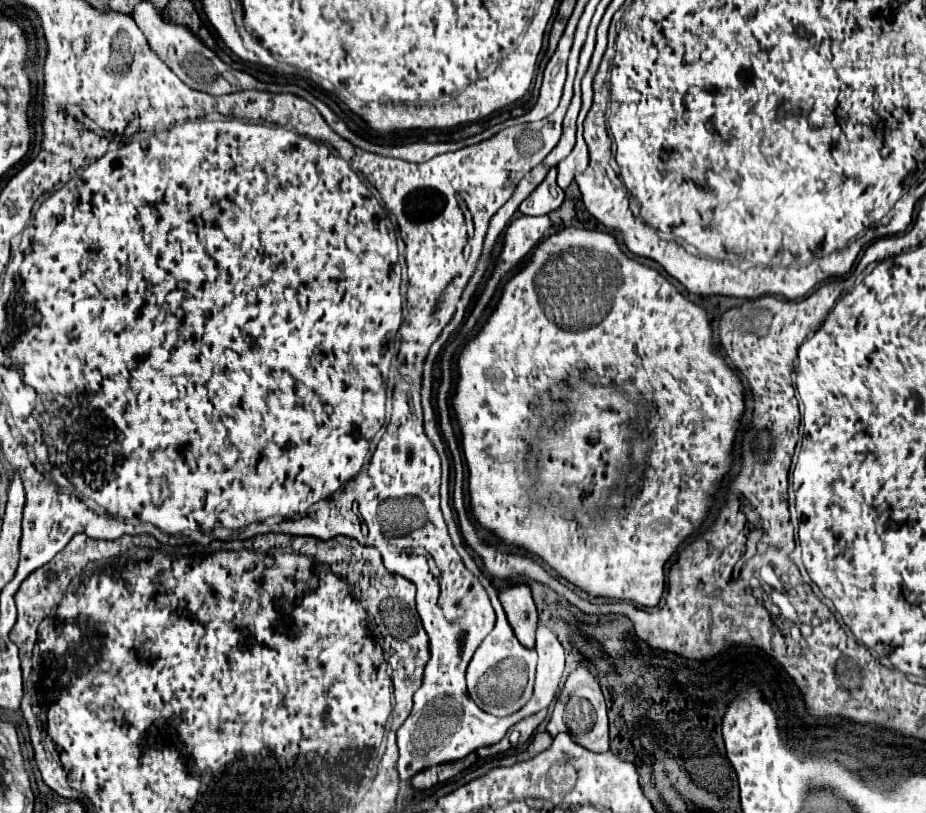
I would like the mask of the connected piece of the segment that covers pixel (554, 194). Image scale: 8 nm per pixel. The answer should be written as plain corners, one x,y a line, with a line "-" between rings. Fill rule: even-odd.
551,168
547,178
543,180
543,184
539,184
533,190
533,194
527,196
521,202
521,206
519,206
521,214
525,214
525,216
545,216
545,214
557,210
563,204
565,192
557,186
555,178
557,178
557,170

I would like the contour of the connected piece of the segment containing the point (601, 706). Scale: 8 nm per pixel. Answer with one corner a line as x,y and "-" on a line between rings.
579,664
575,672
569,674
547,724
547,732
557,736
559,732
569,732
577,744
591,752
607,752
609,750
609,724
607,724
607,706
601,692
599,682
589,672
585,664

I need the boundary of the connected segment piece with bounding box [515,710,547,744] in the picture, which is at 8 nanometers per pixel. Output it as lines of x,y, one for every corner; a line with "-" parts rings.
541,710
541,712
537,712
537,714
533,714
533,716
527,716
527,718
523,718
521,722
515,724
515,730
521,732
519,744
525,744
525,742
531,738
533,730
545,720
545,716
547,716
547,710

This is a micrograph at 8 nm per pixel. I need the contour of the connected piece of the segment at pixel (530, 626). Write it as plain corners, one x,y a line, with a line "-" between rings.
515,584
499,592
499,600
505,608
507,620
517,636
517,640
533,648
535,646
535,626
537,626
537,608
527,584

